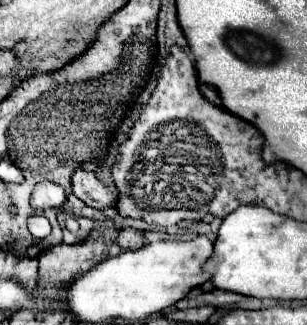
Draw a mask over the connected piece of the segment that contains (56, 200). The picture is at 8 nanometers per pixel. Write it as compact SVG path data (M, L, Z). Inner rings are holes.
M38 183L32 191L30 197L30 207L32 209L52 209L52 207L62 207L64 203L64 189L56 183Z

